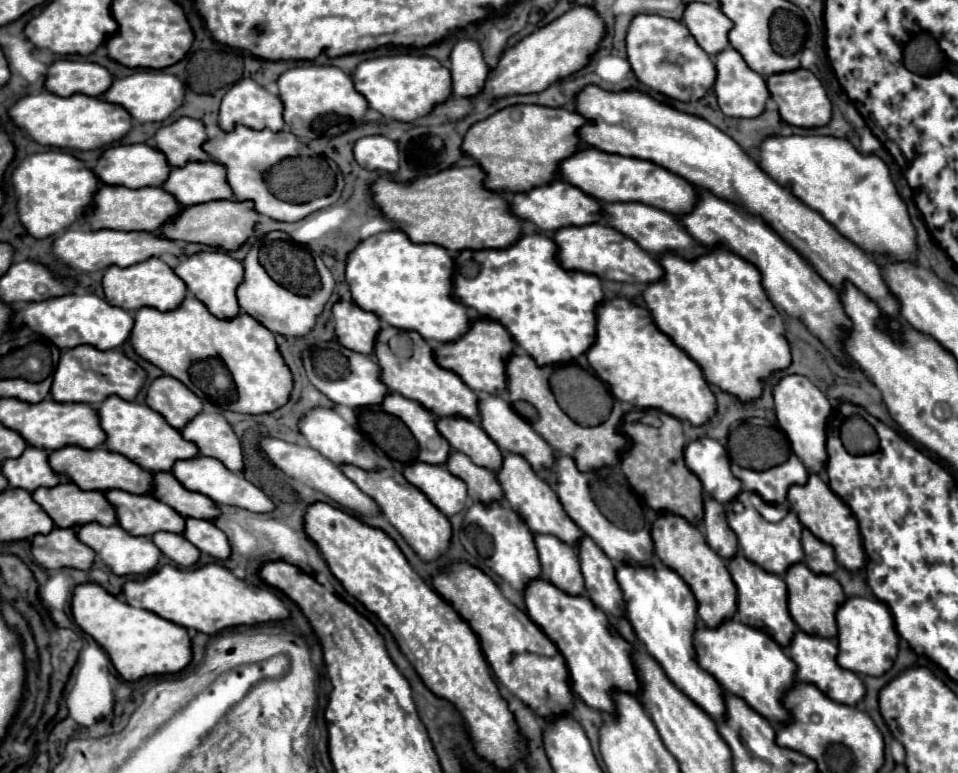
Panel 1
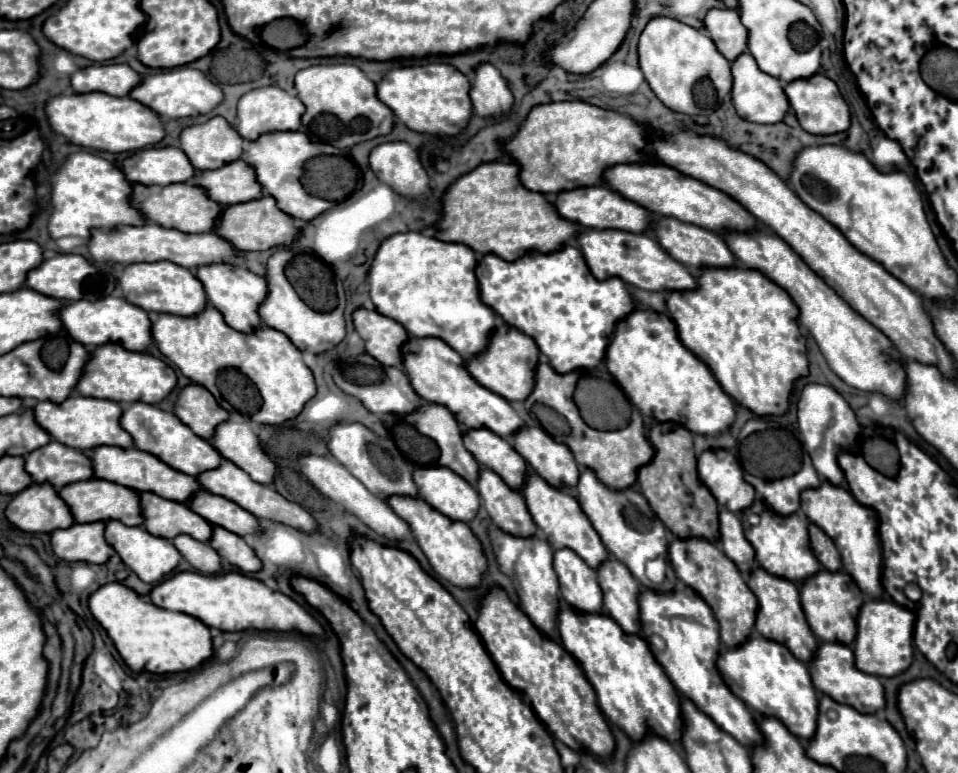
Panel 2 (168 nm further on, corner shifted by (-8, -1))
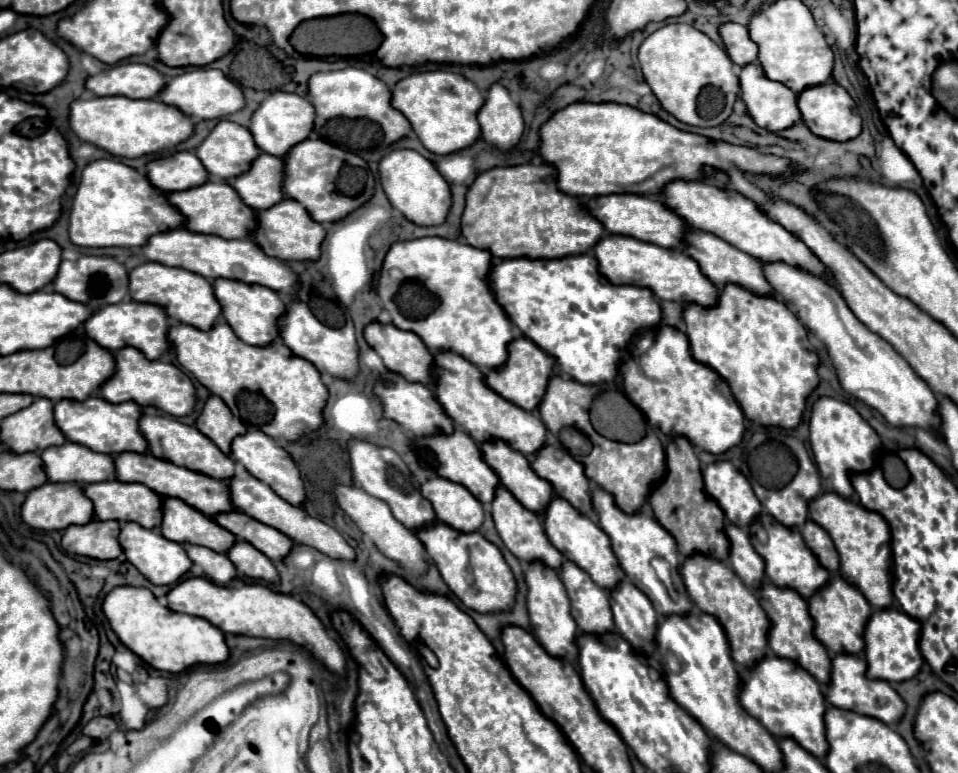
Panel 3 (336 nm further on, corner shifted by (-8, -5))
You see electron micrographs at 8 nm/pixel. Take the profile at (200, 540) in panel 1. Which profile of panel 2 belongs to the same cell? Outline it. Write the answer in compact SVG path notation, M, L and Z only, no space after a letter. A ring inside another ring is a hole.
M213 526L209 546L217 550L221 558L225 558L229 564L237 566L243 572L257 572L261 568L261 562L257 560L255 552L243 542L243 538L225 528Z

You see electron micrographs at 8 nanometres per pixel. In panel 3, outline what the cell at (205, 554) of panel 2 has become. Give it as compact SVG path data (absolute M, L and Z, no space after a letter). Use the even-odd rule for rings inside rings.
M185 544L185 550L187 550L189 558L193 560L193 564L199 564L203 568L205 576L211 578L211 582L225 586L237 576L237 568L227 558L227 554L219 554L211 548L195 546L195 544Z

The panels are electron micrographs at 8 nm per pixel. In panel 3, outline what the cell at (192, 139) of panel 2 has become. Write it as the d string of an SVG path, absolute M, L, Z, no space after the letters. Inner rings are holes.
M221 120L197 148L207 172L221 180L235 180L245 174L259 152L257 144L253 144L253 134L229 120Z

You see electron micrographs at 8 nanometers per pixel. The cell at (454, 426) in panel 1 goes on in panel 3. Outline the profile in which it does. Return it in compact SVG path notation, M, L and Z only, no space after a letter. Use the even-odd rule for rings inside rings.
M491 440L481 446L485 462L497 472L501 484L531 512L543 514L553 500L553 486L541 480L529 460L509 448L503 440Z

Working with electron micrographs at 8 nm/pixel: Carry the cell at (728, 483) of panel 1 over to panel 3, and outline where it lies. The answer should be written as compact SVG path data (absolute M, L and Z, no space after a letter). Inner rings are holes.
M715 462L703 470L707 494L723 508L731 524L749 526L761 514L761 502L753 496L749 480L731 464Z

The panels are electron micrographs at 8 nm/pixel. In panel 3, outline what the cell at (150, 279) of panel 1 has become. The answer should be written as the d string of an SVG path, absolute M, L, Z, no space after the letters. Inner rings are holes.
M145 262L131 270L129 294L137 302L163 306L167 310L169 318L195 326L199 330L211 330L211 326L221 316L221 304L215 298L213 284L207 278L203 278L195 272L189 272L185 268L171 268L171 266L165 266L159 262Z

